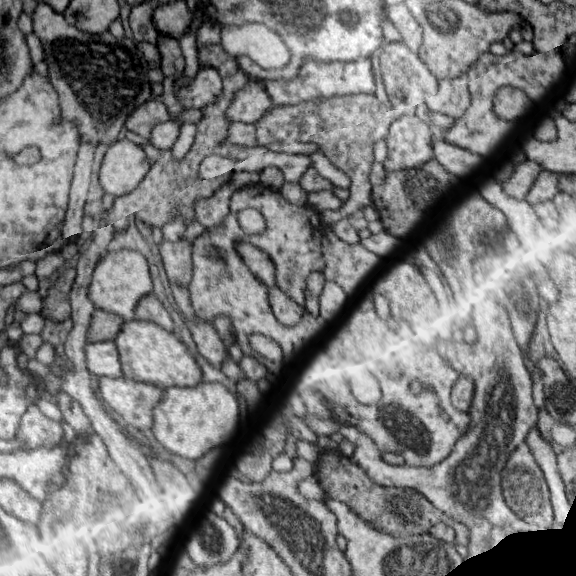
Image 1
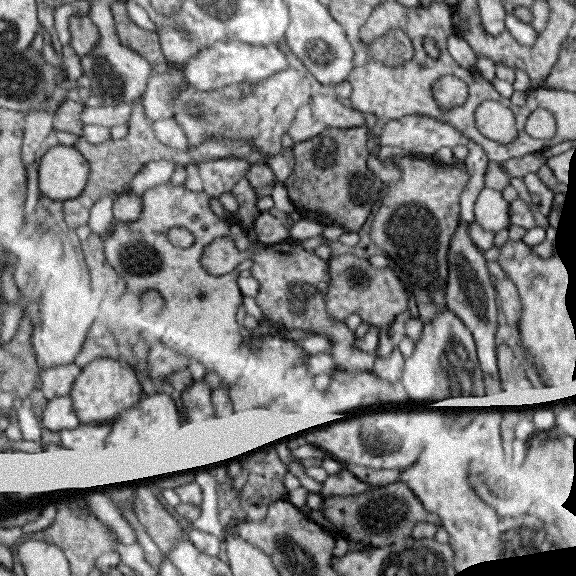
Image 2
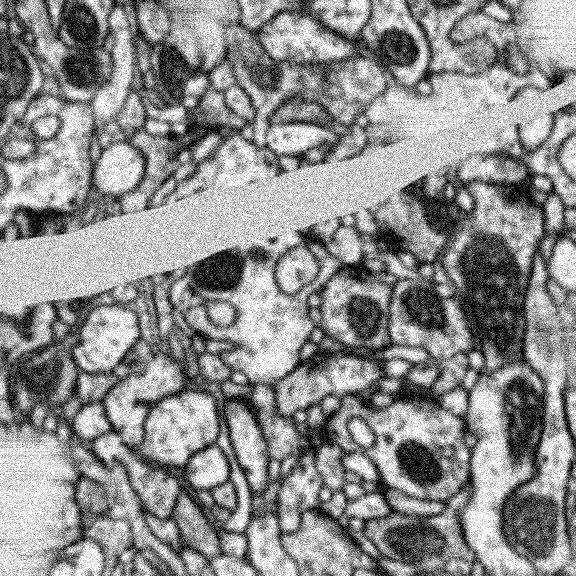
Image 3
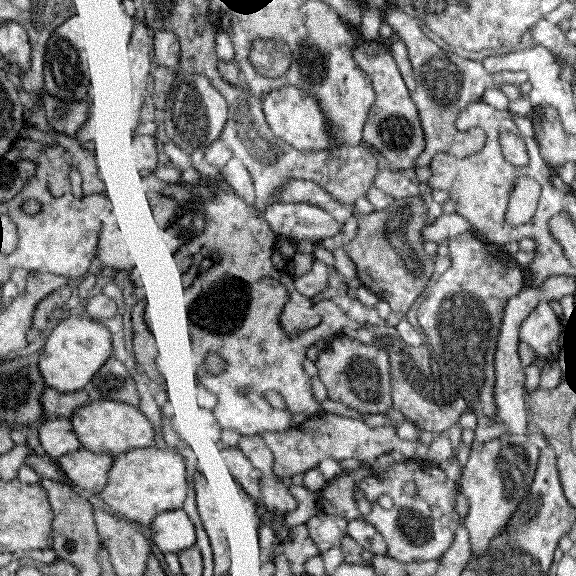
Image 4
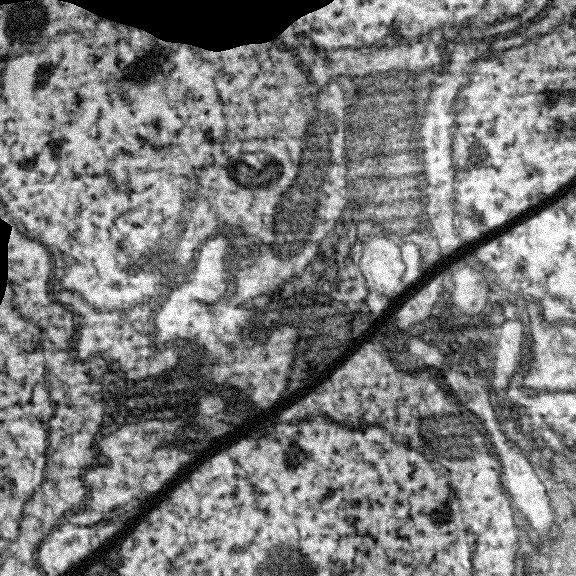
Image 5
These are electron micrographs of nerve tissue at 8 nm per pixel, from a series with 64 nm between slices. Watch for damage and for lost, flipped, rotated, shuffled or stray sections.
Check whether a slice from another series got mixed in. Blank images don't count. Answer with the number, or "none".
5

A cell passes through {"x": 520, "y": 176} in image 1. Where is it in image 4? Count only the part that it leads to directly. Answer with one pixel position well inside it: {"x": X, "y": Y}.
{"x": 461, "y": 315}

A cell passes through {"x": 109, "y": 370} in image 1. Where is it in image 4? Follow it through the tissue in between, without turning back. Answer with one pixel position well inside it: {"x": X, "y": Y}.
{"x": 57, "y": 436}

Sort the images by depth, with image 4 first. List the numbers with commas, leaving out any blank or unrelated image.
4, 3, 2, 1

